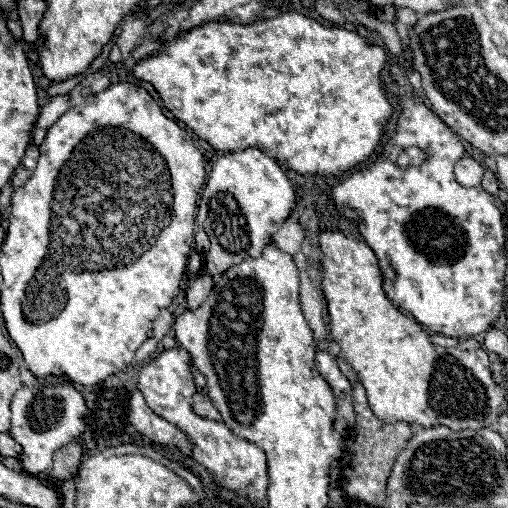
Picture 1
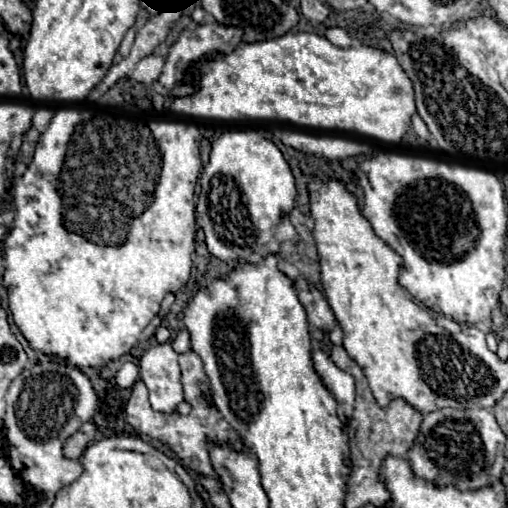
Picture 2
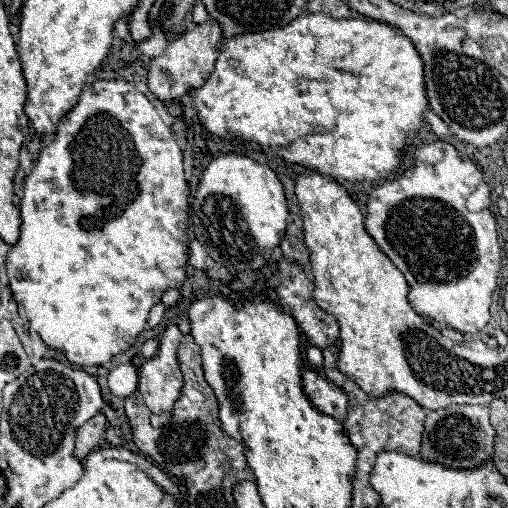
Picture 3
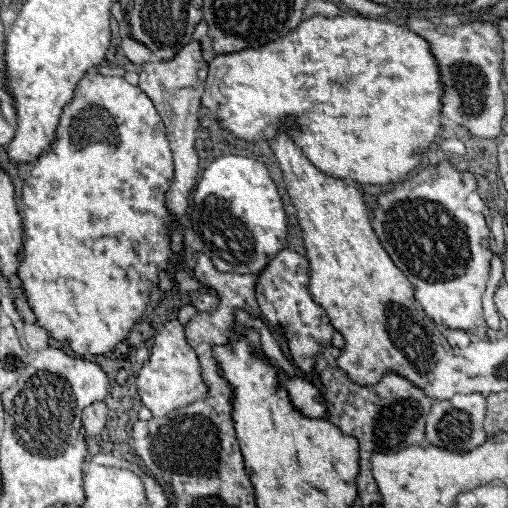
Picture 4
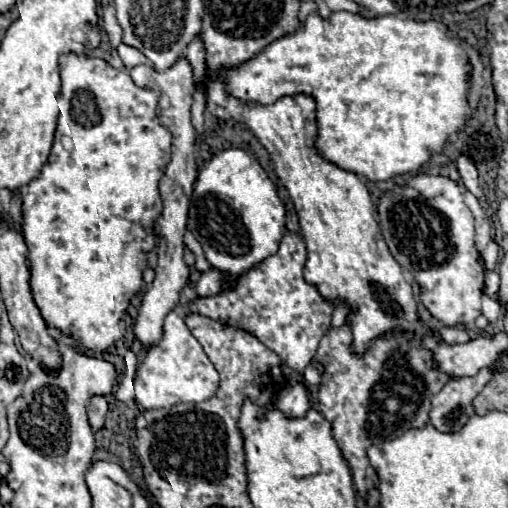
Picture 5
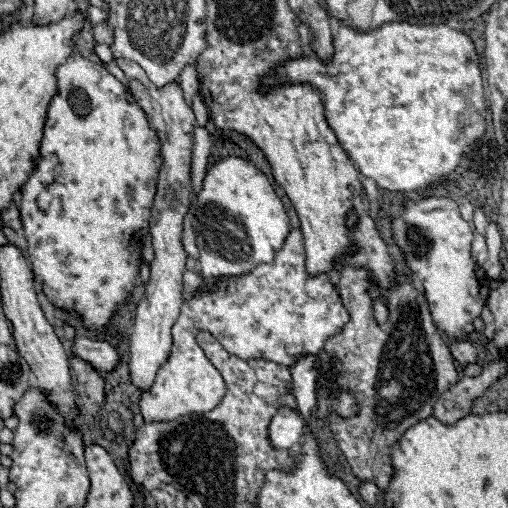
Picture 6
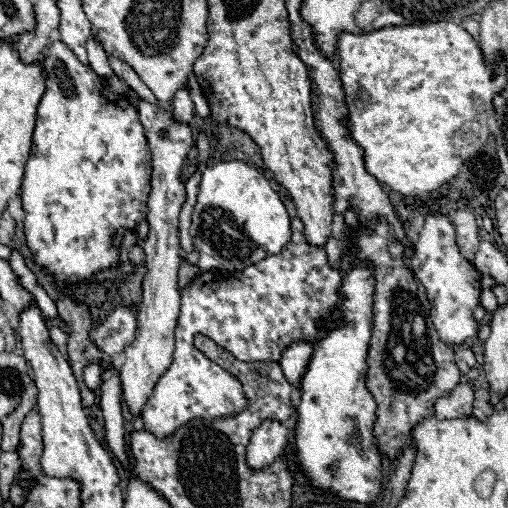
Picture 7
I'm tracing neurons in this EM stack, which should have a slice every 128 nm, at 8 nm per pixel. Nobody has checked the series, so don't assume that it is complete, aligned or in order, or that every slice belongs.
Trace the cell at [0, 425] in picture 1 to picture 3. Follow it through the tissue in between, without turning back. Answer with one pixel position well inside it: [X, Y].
[6, 360]

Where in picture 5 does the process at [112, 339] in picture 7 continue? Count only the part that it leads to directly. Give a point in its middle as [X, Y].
[50, 445]

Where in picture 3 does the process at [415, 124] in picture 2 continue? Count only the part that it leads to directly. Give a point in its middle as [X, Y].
[438, 125]

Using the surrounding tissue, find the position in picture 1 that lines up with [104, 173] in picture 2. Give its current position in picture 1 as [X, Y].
[102, 187]

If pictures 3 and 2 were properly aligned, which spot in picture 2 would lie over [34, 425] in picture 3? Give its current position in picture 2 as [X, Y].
[35, 418]

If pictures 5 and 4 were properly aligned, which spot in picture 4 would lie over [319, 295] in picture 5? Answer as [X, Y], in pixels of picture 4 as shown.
[321, 302]

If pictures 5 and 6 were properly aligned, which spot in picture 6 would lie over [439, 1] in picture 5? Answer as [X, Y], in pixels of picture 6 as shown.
[441, 8]

